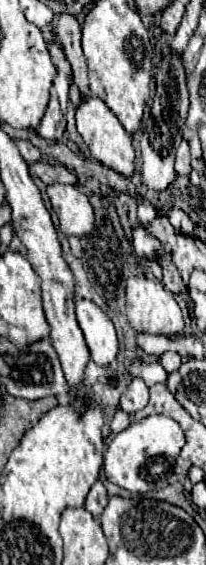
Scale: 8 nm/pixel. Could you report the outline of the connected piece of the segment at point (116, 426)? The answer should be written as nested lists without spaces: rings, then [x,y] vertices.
[[[118,410],[116,412],[116,416],[114,416],[114,420],[112,420],[112,424],[110,424],[110,430],[112,430],[112,436],[116,436],[118,432],[122,432],[122,430],[126,430],[130,426],[130,422],[128,422],[128,414],[126,412],[122,412],[122,410]]]

